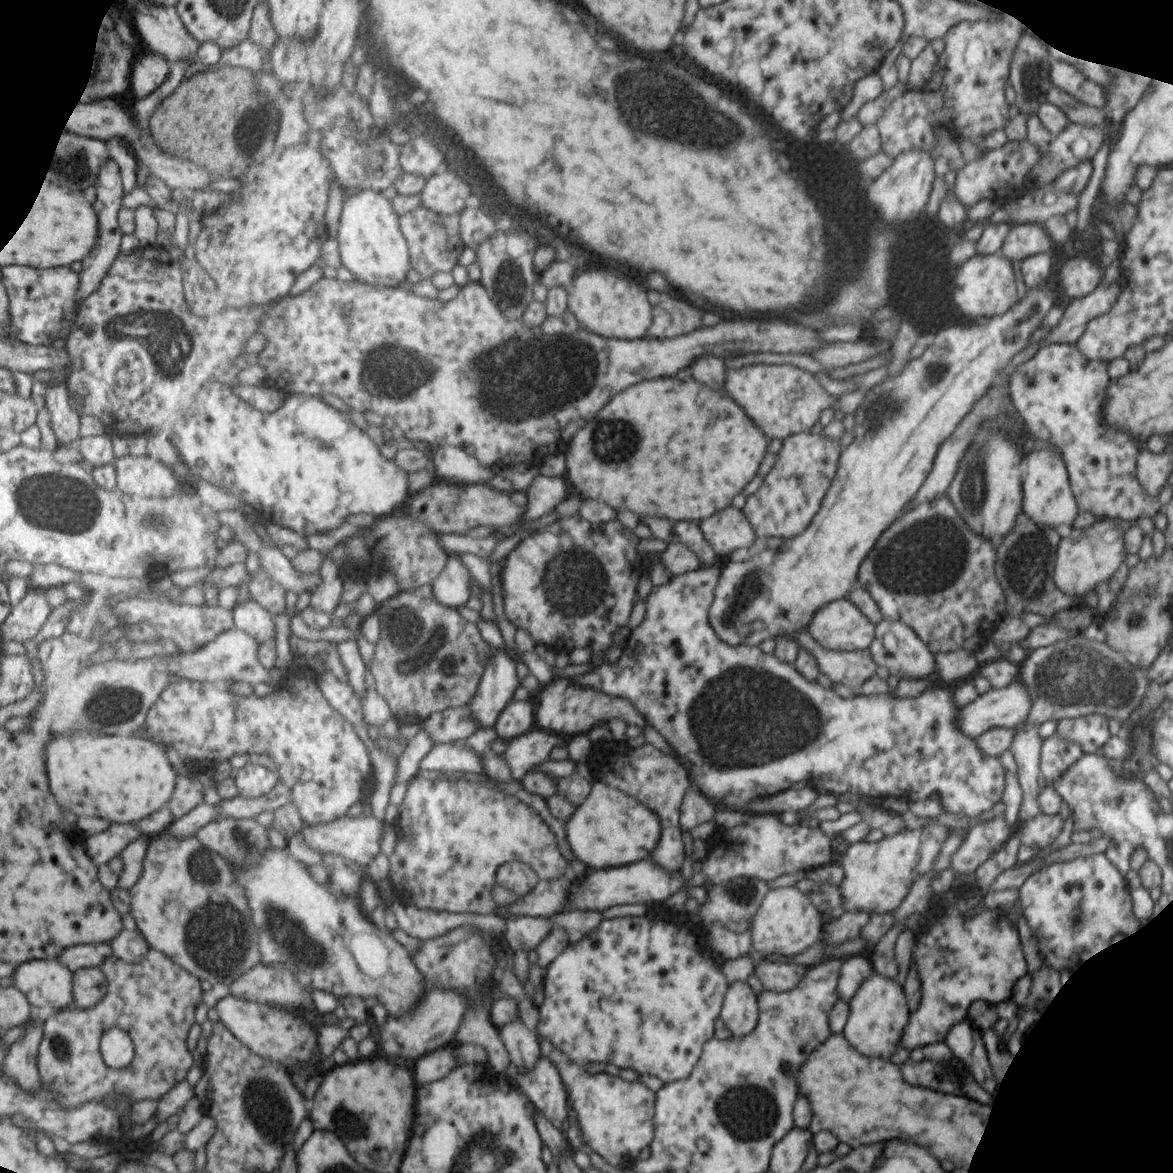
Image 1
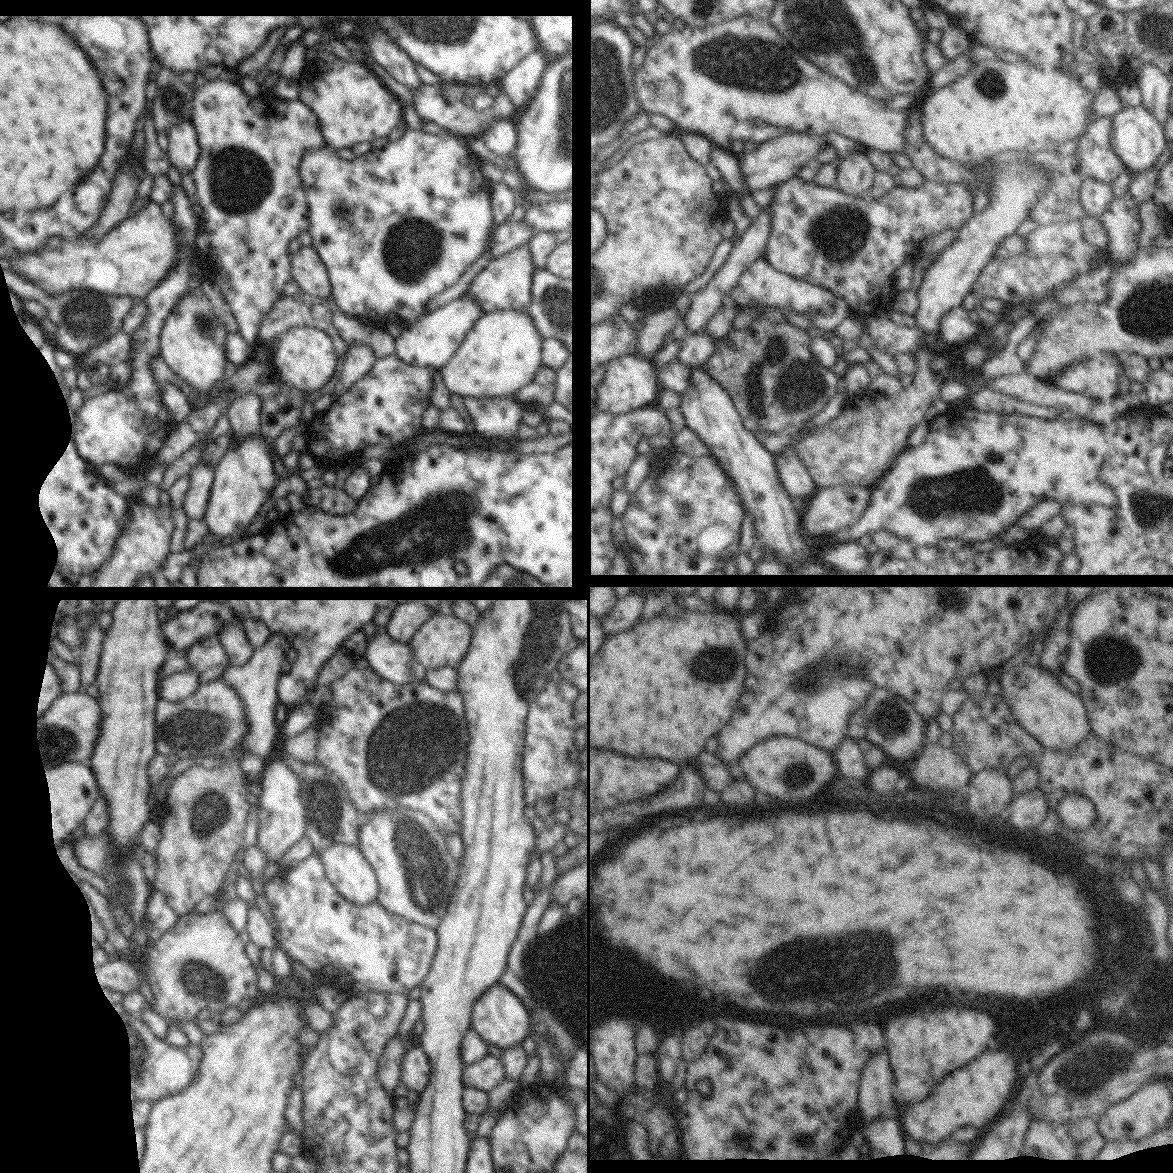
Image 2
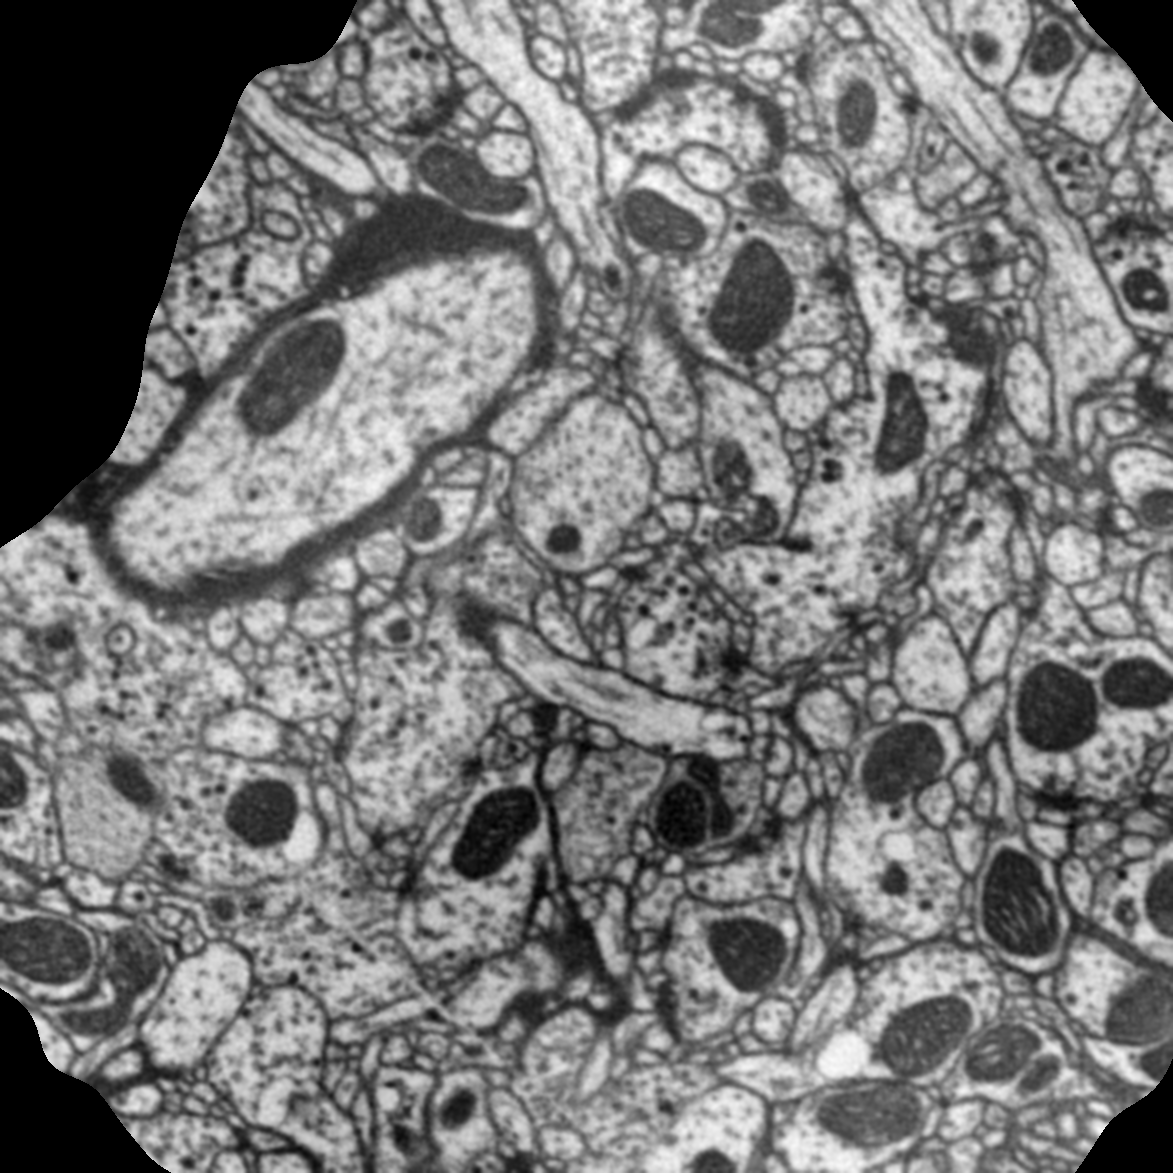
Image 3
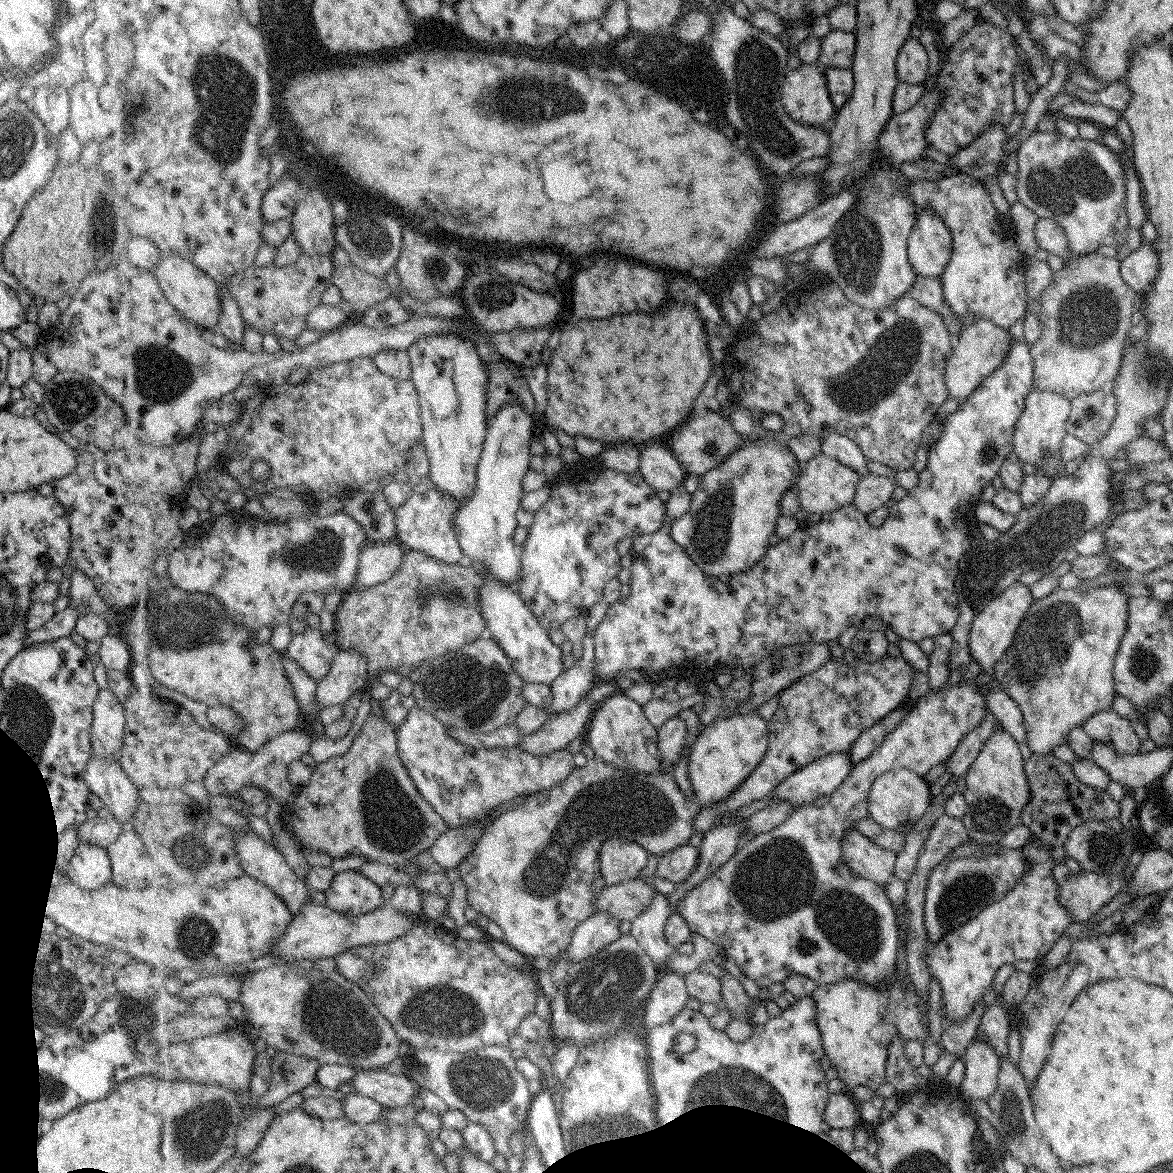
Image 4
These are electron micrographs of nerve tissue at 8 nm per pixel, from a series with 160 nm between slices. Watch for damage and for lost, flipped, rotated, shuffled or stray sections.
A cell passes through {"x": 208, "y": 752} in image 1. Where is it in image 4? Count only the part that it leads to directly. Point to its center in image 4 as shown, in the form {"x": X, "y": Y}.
{"x": 366, "y": 803}

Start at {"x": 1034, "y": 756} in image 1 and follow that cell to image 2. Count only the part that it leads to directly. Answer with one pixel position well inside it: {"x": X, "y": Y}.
{"x": 238, "y": 647}

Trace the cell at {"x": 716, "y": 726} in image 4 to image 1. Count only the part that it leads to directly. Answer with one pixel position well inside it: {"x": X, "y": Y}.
{"x": 612, "y": 830}

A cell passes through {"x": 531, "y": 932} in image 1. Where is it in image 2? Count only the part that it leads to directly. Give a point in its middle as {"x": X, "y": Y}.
{"x": 556, "y": 215}

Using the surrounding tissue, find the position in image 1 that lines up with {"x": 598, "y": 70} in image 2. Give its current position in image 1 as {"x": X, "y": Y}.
{"x": 415, "y": 1003}

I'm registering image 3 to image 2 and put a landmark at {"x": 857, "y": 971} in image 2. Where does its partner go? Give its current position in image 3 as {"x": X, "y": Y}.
{"x": 254, "y": 411}

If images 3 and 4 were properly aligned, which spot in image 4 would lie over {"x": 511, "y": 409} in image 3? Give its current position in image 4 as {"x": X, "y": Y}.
{"x": 629, "y": 284}

